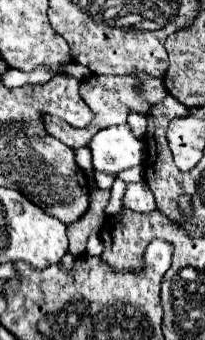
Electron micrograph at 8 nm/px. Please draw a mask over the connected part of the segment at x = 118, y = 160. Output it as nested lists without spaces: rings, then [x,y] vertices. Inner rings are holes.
[[[128,124],[126,126],[110,126],[106,130],[100,130],[92,140],[90,140],[90,150],[94,156],[94,170],[104,170],[104,172],[112,172],[118,174],[120,170],[138,166],[144,162],[144,150],[140,148],[140,140],[136,140],[136,136],[130,132]]]

